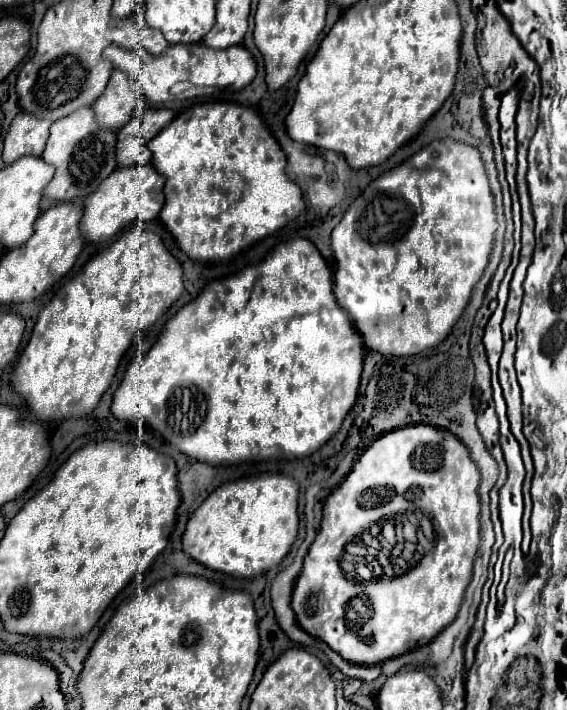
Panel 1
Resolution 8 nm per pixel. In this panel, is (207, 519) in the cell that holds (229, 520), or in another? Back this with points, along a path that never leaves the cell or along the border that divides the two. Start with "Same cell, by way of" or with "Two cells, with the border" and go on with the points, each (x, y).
Same cell, by way of (219, 522)

